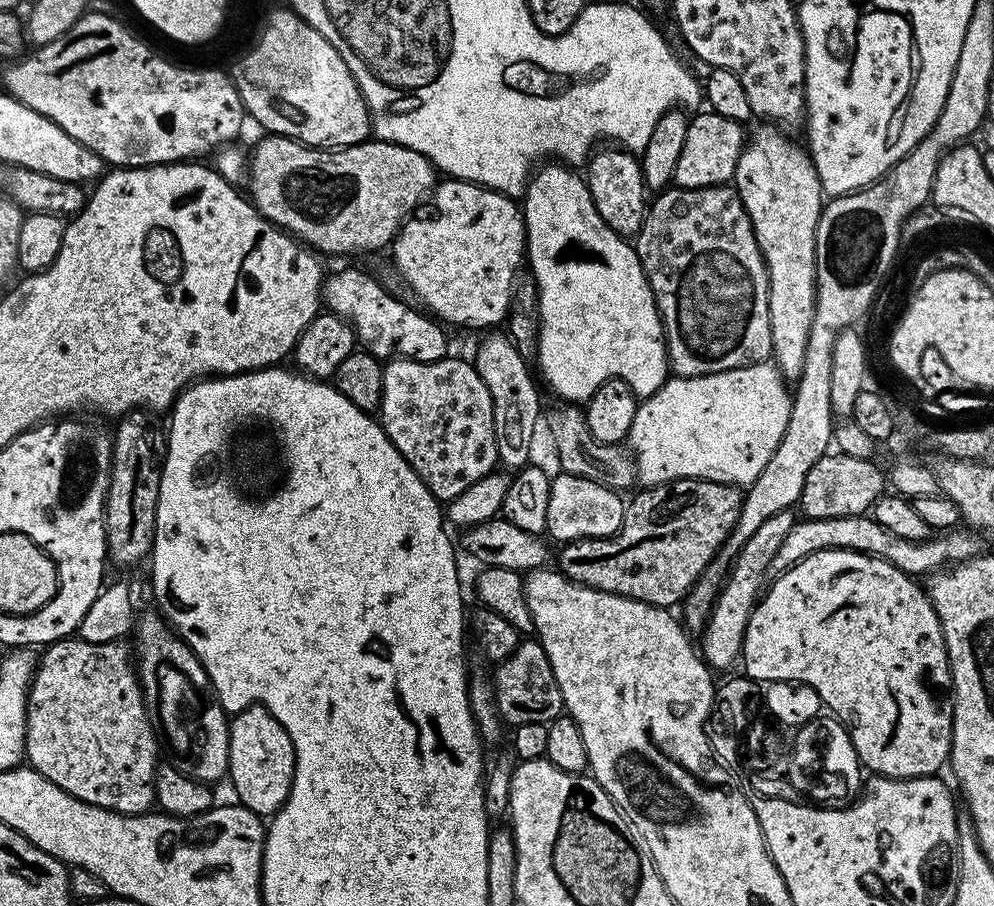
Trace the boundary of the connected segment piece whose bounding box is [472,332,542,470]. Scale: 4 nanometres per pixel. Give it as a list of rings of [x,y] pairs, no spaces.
[[[489,333],[490,336],[479,344],[472,364],[490,391],[494,406],[496,459],[505,469],[519,470],[528,464],[527,455],[534,422],[542,416],[540,396],[528,368],[527,359],[519,354],[514,342],[505,333],[494,333]]]

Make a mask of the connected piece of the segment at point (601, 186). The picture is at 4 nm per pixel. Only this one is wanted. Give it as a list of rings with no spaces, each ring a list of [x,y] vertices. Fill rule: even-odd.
[[[616,146],[604,147],[608,148],[602,149],[601,152],[593,151],[586,164],[590,198],[598,214],[602,214],[602,222],[606,222],[610,230],[614,230],[619,236],[632,238],[640,231],[646,211],[646,187],[641,161],[627,150],[621,150]]]

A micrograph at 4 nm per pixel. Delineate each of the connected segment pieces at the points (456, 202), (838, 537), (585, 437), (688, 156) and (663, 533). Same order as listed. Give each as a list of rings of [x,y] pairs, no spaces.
[[[451,178],[441,179],[435,185],[431,200],[436,207],[436,213],[433,216],[417,215],[405,220],[390,245],[392,260],[396,263],[401,278],[425,304],[423,307],[439,317],[445,325],[455,322],[456,316],[452,312],[456,311],[468,312],[468,317],[464,320],[468,328],[488,330],[492,328],[491,324],[503,325],[511,306],[513,284],[526,260],[524,217],[517,201],[479,184],[469,184],[466,180]]]
[[[871,515],[847,516],[846,518],[800,518],[786,536],[785,542],[769,564],[769,573],[789,572],[798,562],[818,554],[822,550],[841,548],[847,552],[861,552],[867,556],[876,556],[879,560],[889,560],[898,570],[907,572],[913,578],[924,578],[933,572],[939,572],[945,566],[963,564],[965,560],[977,555],[977,537],[971,531],[952,530],[947,534],[936,534],[927,540],[907,540],[898,538],[886,530]]]
[[[568,402],[557,405],[549,411],[547,409],[543,417],[548,422],[558,449],[561,471],[570,476],[590,478],[619,492],[626,491],[632,484],[635,485],[637,479],[633,457],[625,449],[622,451],[622,448],[616,450],[616,456],[608,457],[609,449],[599,445],[591,436],[585,413],[577,405]]]
[[[700,110],[688,121],[686,140],[674,179],[678,188],[710,188],[724,186],[735,177],[738,158],[746,147],[745,125],[730,118],[719,116],[711,110]]]
[[[671,480],[669,484],[657,484],[645,487],[644,492],[640,492],[631,501],[627,501],[622,526],[612,536],[603,536],[593,540],[574,540],[563,545],[560,552],[559,571],[566,575],[576,584],[583,584],[588,588],[596,588],[598,591],[609,592],[610,594],[625,596],[628,599],[640,600],[643,603],[653,604],[654,607],[671,609],[671,604],[679,605],[688,591],[700,581],[700,575],[712,565],[716,555],[720,552],[720,547],[727,542],[728,535],[734,530],[738,522],[738,514],[742,503],[742,492],[739,487],[731,484],[719,484],[713,480]]]

